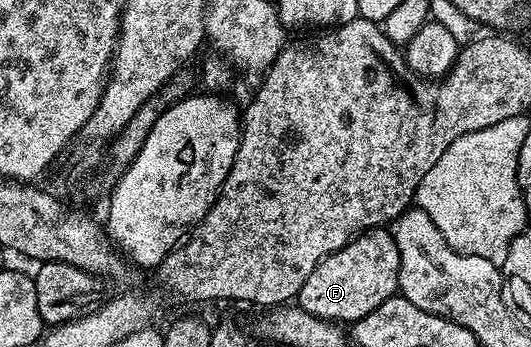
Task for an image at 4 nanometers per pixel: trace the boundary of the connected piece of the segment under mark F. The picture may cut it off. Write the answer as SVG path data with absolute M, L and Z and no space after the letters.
M389 228L367 229L348 242L340 251L328 255L304 279L296 298L298 308L304 309L325 321L353 323L364 319L368 311L376 311L380 303L398 293L400 251Z

